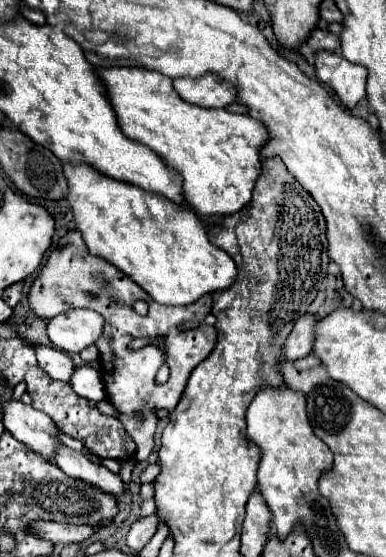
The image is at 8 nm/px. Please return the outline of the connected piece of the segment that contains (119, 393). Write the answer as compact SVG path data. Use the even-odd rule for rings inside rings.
M68 232L62 244L68 246L54 248L38 278L34 280L28 294L30 308L44 320L50 320L70 308L90 308L104 316L104 334L100 340L96 340L96 346L100 350L100 372L104 378L106 394L110 394L108 400L122 412L120 422L138 446L138 462L144 462L154 448L154 408L172 412L178 406L192 370L212 352L216 344L216 328L204 322L212 308L212 296L206 294L188 306L160 306L134 280L116 270L116 266L102 258L90 256L80 232ZM88 294L94 294L94 298ZM136 300L148 302L150 310L146 316L138 316L132 310ZM186 322L196 322L198 326L182 328ZM132 338L162 340L162 346L146 344L140 350L128 350L128 342ZM162 364L170 368L170 378L166 384L158 386L154 384L154 376Z

